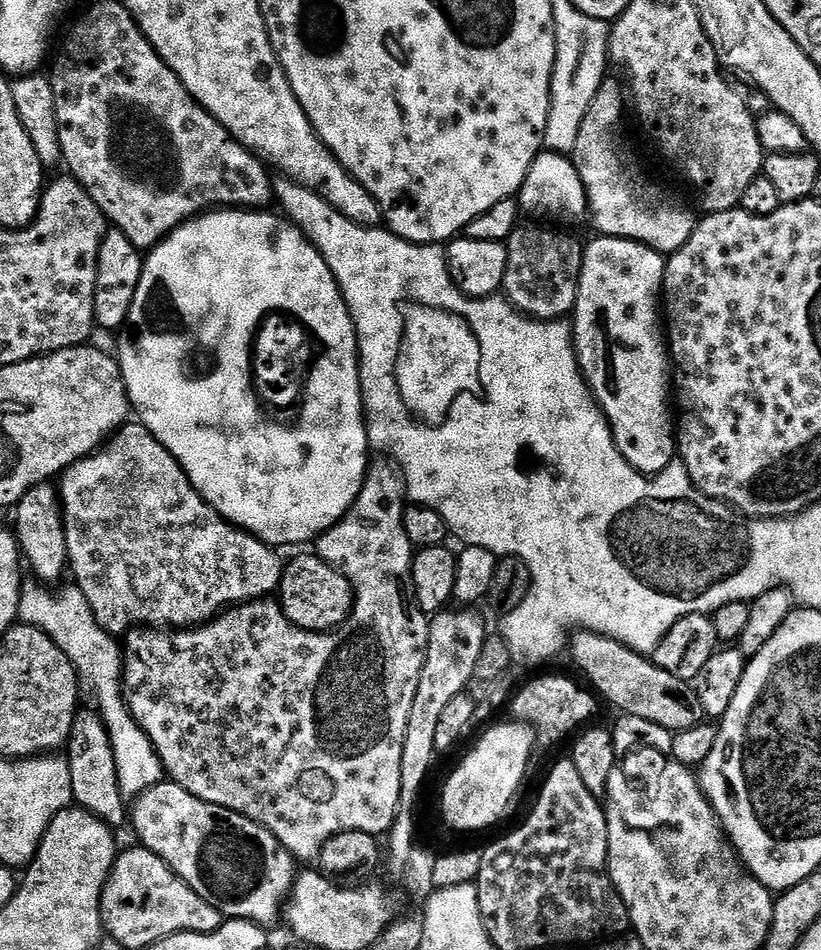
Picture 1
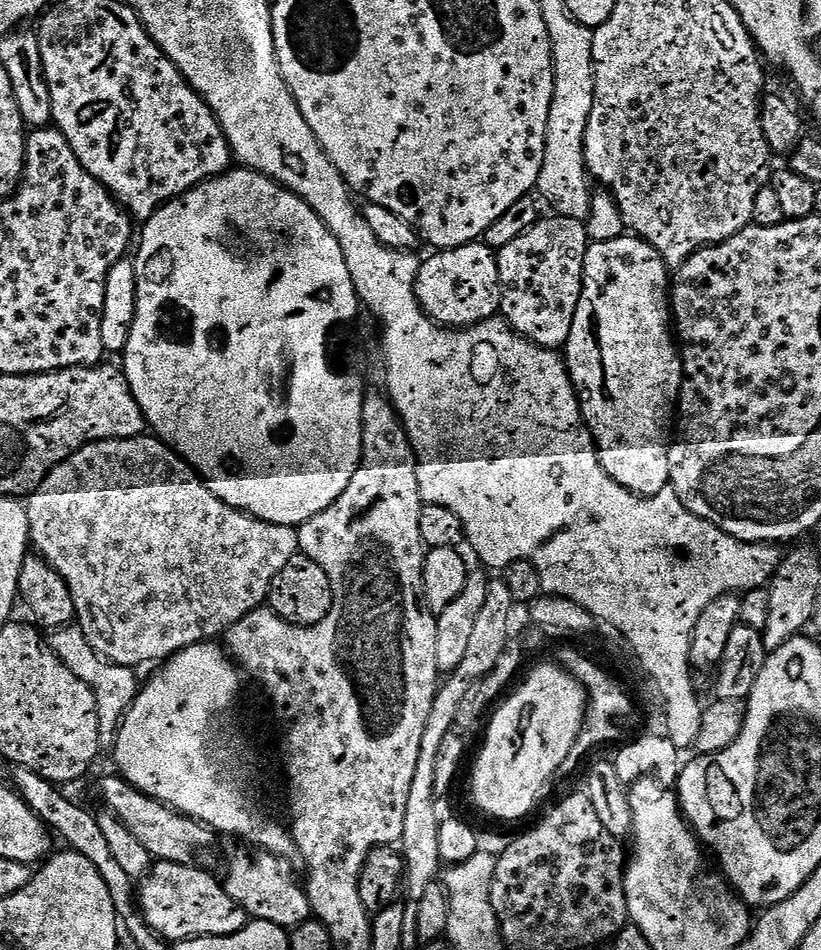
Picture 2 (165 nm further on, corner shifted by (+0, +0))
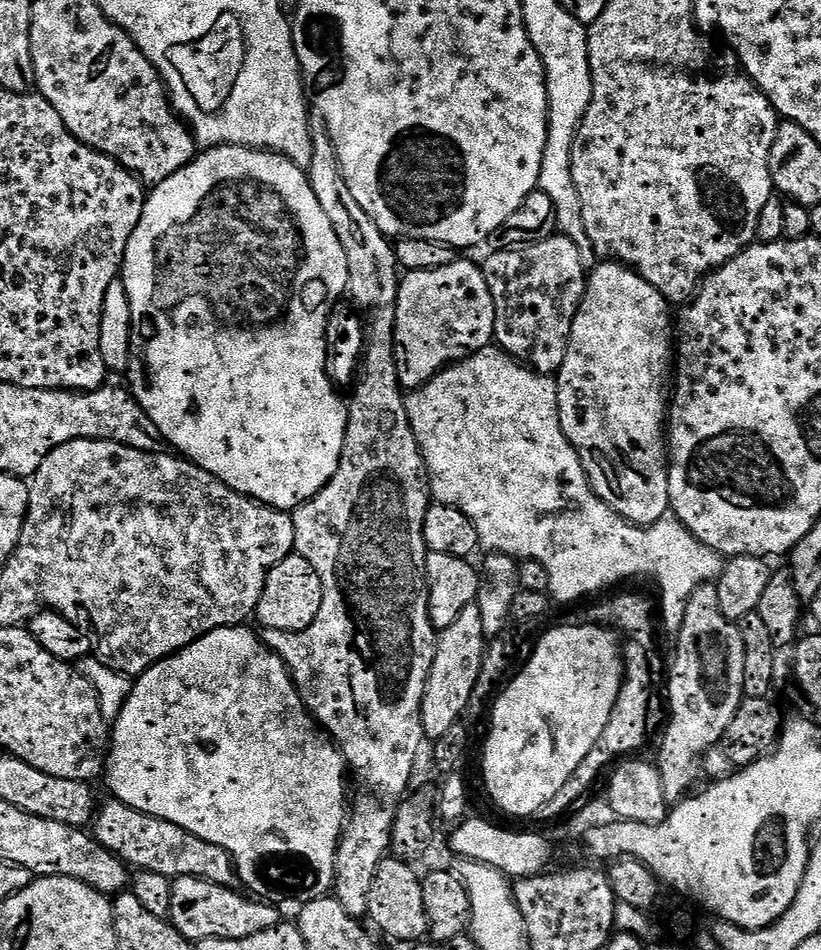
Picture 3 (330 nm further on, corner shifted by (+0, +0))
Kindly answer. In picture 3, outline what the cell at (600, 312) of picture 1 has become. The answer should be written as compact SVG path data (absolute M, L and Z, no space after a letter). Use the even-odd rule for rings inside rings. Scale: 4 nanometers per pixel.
M600 262L591 269L586 276L584 297L580 303L578 314L574 318L574 326L570 330L566 358L562 362L558 373L558 414L560 425L578 458L582 462L584 472L588 476L590 486L596 491L596 496L602 498L622 518L626 518L631 524L647 526L656 524L665 519L670 512L668 498L668 462L669 455L666 447L666 392L664 387L670 384L670 365L674 360L674 316L670 313L668 299L660 293L646 278L637 274L635 268L619 262Z

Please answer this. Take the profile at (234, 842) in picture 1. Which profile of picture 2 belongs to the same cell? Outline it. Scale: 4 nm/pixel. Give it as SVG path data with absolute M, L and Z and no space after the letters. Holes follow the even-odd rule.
M119 774L108 776L100 784L100 796L105 800L107 811L112 812L146 846L146 850L156 860L169 860L175 864L192 864L195 852L208 848L212 844L213 829L193 820L175 808L168 807L160 800L139 792L136 787Z

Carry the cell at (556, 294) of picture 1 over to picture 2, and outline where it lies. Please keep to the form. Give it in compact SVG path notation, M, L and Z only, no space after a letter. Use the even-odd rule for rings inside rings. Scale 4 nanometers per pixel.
M548 214L545 220L544 217L537 219L534 226L518 234L514 242L499 248L496 252L500 279L499 315L516 335L531 340L539 348L560 350L567 345L584 285L584 263L589 243L585 221L559 214Z

